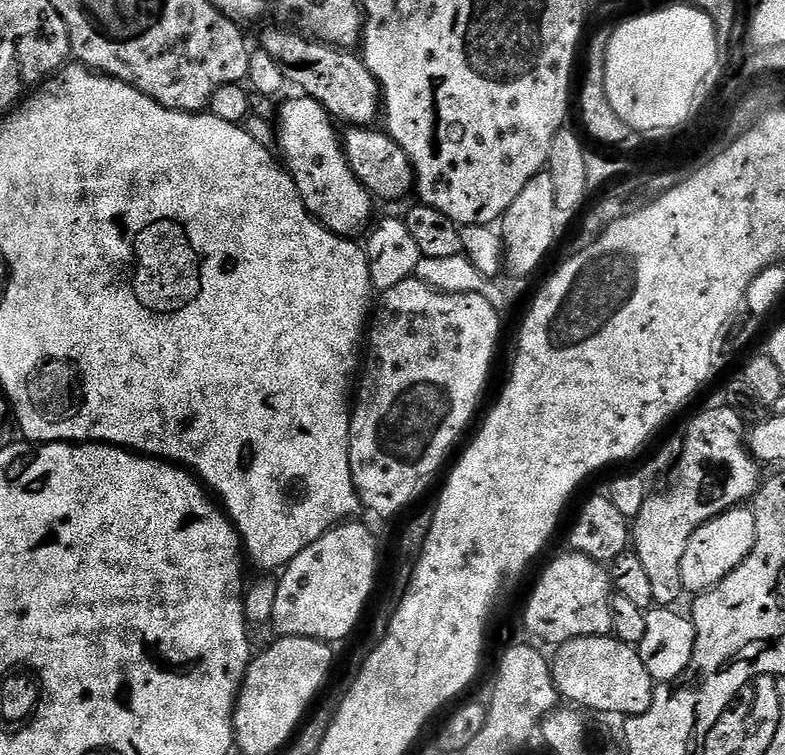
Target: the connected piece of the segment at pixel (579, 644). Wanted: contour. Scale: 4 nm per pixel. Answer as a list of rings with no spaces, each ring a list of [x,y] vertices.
[[[579,636],[555,649],[556,657],[551,657],[552,680],[556,690],[569,705],[590,711],[613,711],[624,717],[637,716],[652,704],[654,681],[646,670],[639,651],[631,644],[624,644],[611,636]]]

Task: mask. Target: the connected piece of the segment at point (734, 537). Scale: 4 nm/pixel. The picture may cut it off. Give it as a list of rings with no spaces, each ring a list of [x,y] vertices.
[[[737,506],[728,512],[718,514],[710,522],[698,526],[686,542],[680,567],[680,587],[685,593],[699,594],[708,592],[718,582],[726,579],[754,550],[756,541],[756,514],[751,507]]]

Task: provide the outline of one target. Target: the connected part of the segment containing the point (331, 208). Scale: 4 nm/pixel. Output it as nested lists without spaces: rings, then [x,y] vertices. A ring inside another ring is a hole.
[[[296,94],[293,100],[286,101],[280,108],[278,152],[291,172],[310,215],[339,236],[356,238],[359,232],[367,233],[373,223],[374,197],[351,169],[341,133],[336,133],[335,127],[332,117],[317,100]]]

